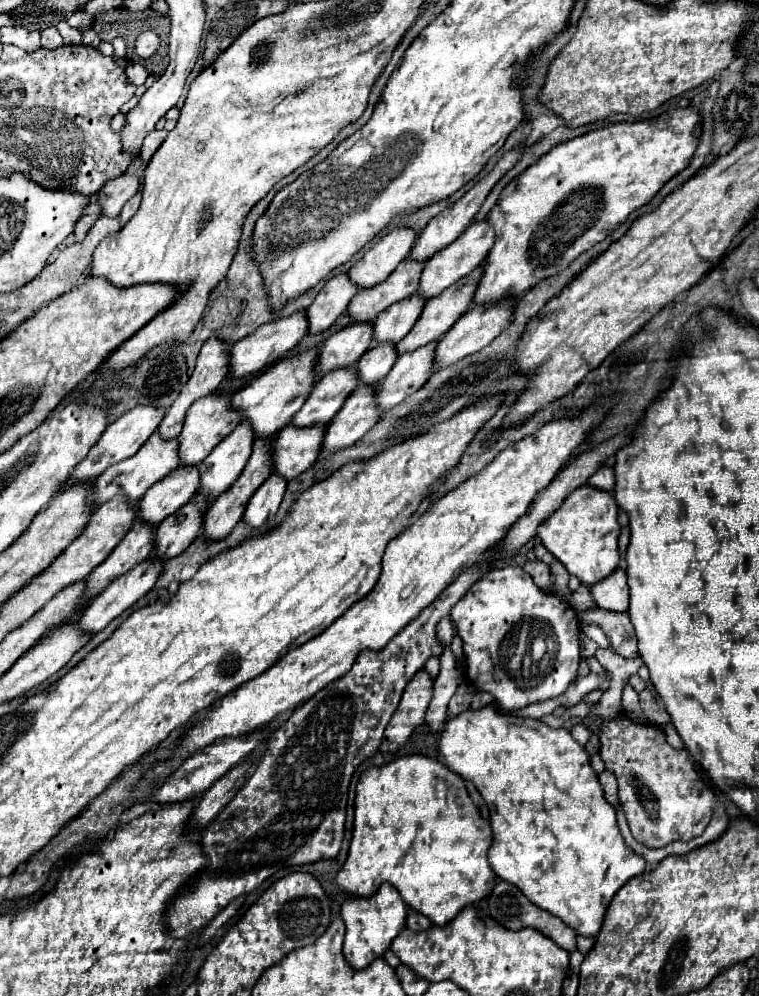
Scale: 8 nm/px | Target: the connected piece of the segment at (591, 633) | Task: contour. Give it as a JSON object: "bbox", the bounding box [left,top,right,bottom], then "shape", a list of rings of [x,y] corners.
{"bbox":[584,625,608,647],"shape":[[[588,625],[588,627],[584,627],[584,633],[586,633],[592,641],[596,641],[596,643],[598,643],[598,647],[608,647],[608,639],[606,639],[606,635],[604,635],[598,627]]]}

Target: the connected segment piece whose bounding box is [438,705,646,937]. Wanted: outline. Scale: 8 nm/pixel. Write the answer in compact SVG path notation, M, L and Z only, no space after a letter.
M496 705L460 713L444 725L438 739L440 755L448 769L472 781L490 809L494 841L488 851L488 861L494 873L502 881L516 885L534 905L560 917L578 935L596 937L612 897L632 877L644 873L646 861L624 843L616 823L616 811L606 803L598 773L592 769L590 755L584 747L566 729L552 729L538 719L500 713Z

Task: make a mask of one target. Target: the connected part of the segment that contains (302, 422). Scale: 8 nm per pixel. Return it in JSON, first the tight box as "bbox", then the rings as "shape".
{"bbox":[292,367,358,427],"shape":[[[354,367],[322,375],[322,379],[316,381],[316,387],[304,407],[292,417],[292,425],[308,427],[316,423],[328,423],[338,413],[338,407],[342,407],[346,395],[350,395],[356,385],[358,383],[354,383]]]}

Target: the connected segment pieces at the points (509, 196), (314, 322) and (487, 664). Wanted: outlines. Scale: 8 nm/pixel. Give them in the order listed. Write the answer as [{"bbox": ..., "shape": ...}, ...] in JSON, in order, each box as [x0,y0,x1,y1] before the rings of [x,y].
[{"bbox":[474,107,702,305],"shape":[[[696,107],[670,109],[654,119],[612,123],[588,131],[586,135],[560,143],[550,153],[542,155],[502,191],[496,207],[488,215],[488,221],[496,231],[496,241],[486,257],[486,269],[474,295],[474,303],[492,305],[506,297],[522,297],[538,281],[566,269],[580,253],[604,241],[634,209],[650,203],[664,183],[688,167],[700,143],[700,129],[702,113]]]},{"bbox":[306,271,358,335],"shape":[[[348,271],[334,275],[318,293],[318,297],[314,299],[314,303],[306,309],[308,311],[308,333],[316,335],[322,333],[326,329],[330,329],[330,325],[348,309],[350,299],[358,293],[358,285],[350,281]]]},{"bbox":[450,567,580,711],"shape":[[[496,567],[486,573],[450,609],[450,617],[462,639],[468,681],[478,691],[490,693],[504,711],[554,699],[578,677],[580,631],[576,611],[552,591],[540,589],[522,567]]]}]

